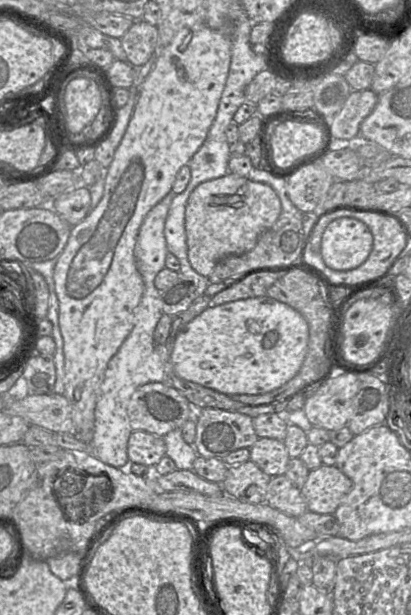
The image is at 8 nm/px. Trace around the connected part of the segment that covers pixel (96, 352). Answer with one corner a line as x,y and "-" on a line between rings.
207,25
185,27
174,36
140,85
137,103
125,134
106,169
103,196
99,204
77,225
71,227
67,244
53,271
59,302
59,328
63,338
64,393
72,406
75,437
91,443
95,407
101,395
107,364
134,327
135,310
144,293
134,248
139,229
148,212
172,190
177,173
204,143
216,117
231,63
231,41

